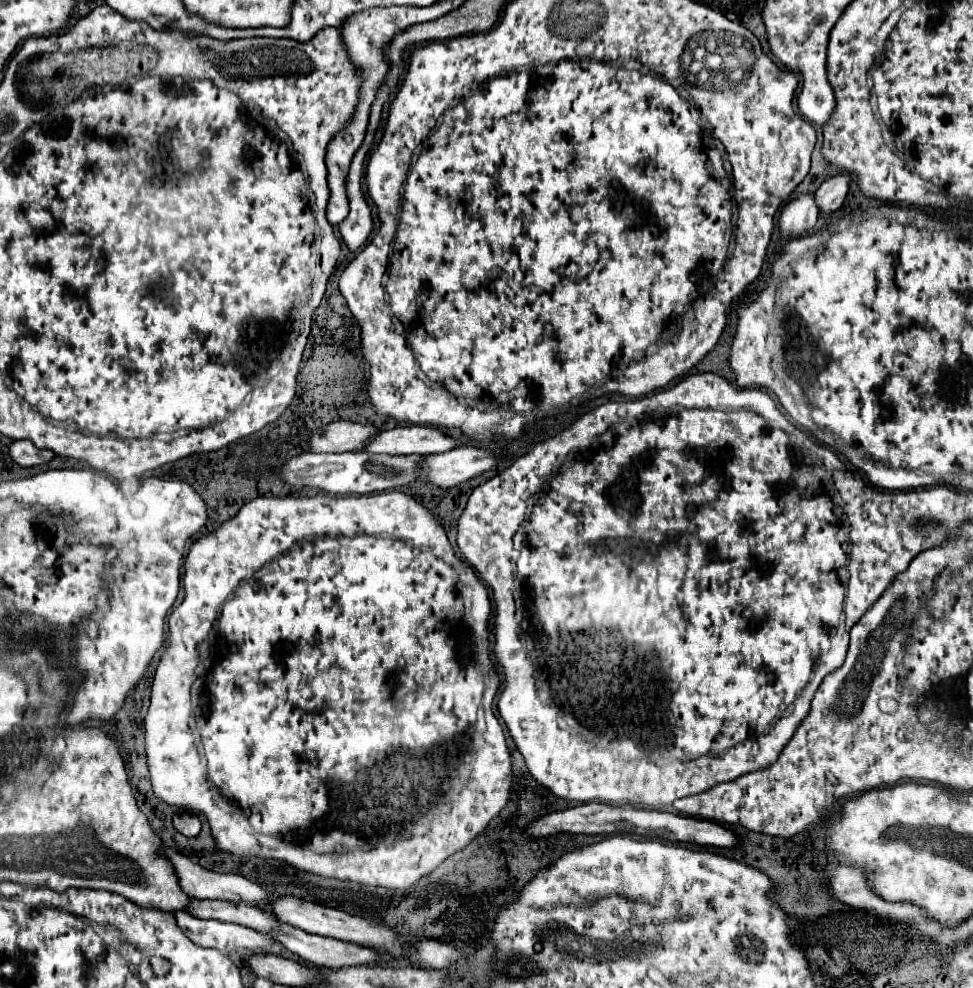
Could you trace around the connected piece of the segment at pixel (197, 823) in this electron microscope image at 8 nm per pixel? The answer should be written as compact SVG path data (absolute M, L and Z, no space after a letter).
M177 812L173 816L173 826L183 836L197 836L201 832L201 820L197 818L197 814L189 814L189 812Z

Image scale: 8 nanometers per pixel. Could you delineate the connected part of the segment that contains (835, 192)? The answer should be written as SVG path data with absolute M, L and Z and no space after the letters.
M841 172L841 174L835 174L831 178L827 178L815 192L815 198L817 198L817 206L823 210L823 212L833 212L837 210L845 196L847 196L847 190L849 190L849 180L851 180L851 174L849 172Z

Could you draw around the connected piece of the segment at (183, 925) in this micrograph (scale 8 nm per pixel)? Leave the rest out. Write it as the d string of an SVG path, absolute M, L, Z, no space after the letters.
M175 914L177 926L191 938L191 942L203 948L215 948L221 952L237 952L237 950L261 950L271 944L277 944L269 934L261 934L257 930L227 924L219 920L203 920L191 914Z

